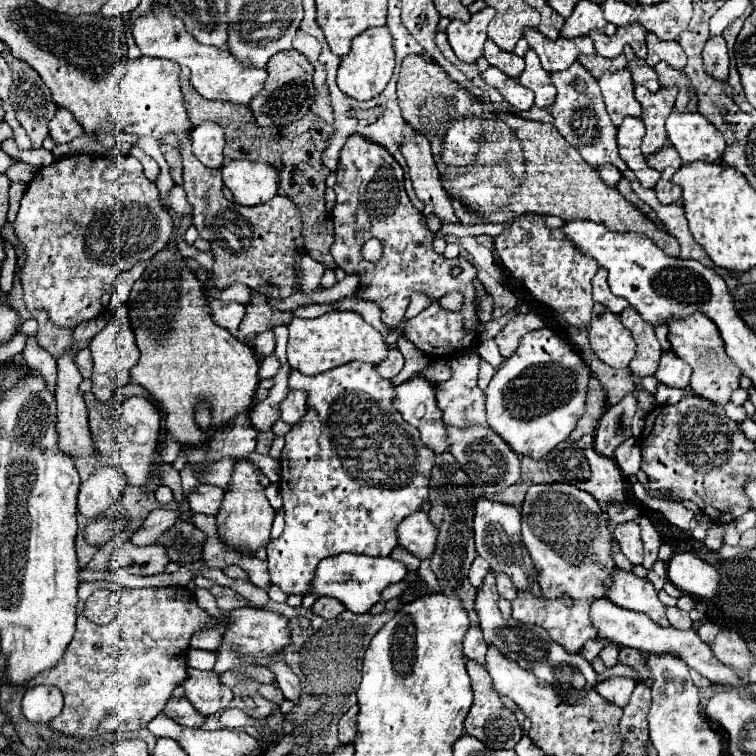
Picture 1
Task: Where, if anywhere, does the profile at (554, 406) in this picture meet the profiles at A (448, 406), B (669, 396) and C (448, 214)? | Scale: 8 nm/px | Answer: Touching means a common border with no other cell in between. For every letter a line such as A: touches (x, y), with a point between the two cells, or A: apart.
A: touches (486, 408)
B: apart
C: apart

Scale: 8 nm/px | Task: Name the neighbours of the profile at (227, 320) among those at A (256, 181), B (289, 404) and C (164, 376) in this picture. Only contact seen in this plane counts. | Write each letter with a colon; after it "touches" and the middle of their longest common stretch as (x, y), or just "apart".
A: apart
B: apart
C: touches (217, 323)

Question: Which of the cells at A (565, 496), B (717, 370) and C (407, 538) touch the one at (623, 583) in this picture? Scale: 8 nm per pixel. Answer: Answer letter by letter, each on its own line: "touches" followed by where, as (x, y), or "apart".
A: touches (610, 582)
B: apart
C: apart

